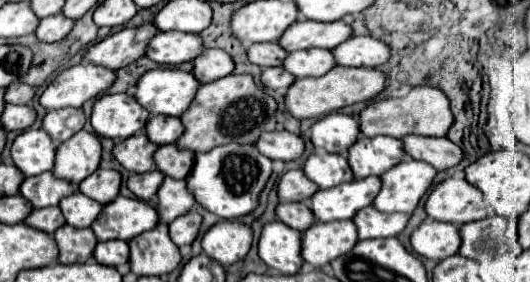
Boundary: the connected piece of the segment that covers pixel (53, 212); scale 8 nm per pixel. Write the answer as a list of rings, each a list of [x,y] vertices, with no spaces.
[[[49,206],[49,208],[39,208],[39,210],[31,210],[31,214],[25,218],[25,224],[37,230],[47,232],[49,236],[65,224],[65,218],[61,214],[61,210],[57,206]]]

